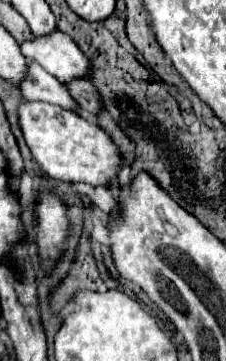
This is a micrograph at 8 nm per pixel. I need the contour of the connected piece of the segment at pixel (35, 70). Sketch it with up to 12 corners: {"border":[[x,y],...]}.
{"border":[[30,63],[18,87],[26,101],[78,109],[66,85]]}

